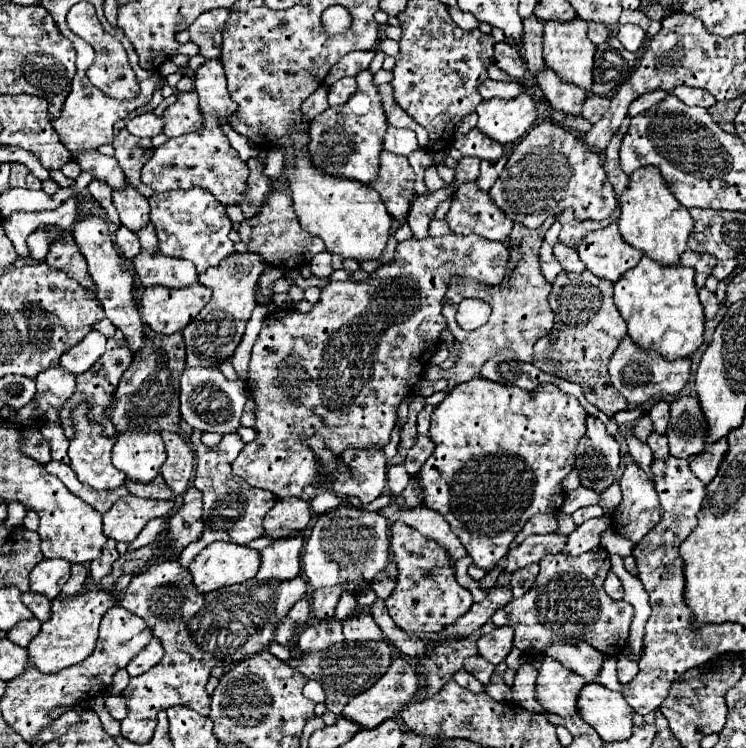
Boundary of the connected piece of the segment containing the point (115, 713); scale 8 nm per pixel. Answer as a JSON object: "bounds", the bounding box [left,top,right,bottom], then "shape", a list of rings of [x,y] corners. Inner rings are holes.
{"bounds":[105,695,127,721],"shape":[[[107,695],[105,707],[111,713],[111,717],[117,721],[123,721],[127,717],[127,703],[123,695]]]}

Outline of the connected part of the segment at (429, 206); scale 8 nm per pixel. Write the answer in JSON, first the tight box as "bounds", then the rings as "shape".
{"bounds":[407,183,457,239],"shape":[[[451,183],[451,185],[445,185],[445,187],[439,189],[439,191],[429,191],[429,193],[425,193],[425,195],[417,195],[417,197],[415,197],[415,201],[411,203],[409,215],[407,215],[407,225],[411,227],[415,239],[427,237],[427,225],[429,225],[429,221],[433,219],[435,207],[437,207],[443,199],[447,199],[449,195],[453,195],[455,191],[457,191],[457,183]]]}

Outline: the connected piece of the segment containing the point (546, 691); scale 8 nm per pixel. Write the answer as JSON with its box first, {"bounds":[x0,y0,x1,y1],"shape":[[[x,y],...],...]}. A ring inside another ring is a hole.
{"bounds":[535,657,585,717],"shape":[[[545,657],[539,667],[539,675],[535,681],[537,701],[545,711],[567,717],[577,713],[577,695],[583,689],[585,679],[577,673],[571,673],[561,663],[551,657]]]}

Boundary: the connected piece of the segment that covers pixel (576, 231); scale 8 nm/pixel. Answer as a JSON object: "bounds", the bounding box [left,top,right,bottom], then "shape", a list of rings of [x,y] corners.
{"bounds":[559,209,615,247],"shape":[[[565,209],[559,215],[559,221],[563,225],[561,235],[559,235],[559,241],[565,243],[565,245],[569,245],[569,247],[577,247],[579,245],[579,239],[583,239],[585,233],[595,231],[595,229],[603,229],[605,225],[615,223],[615,215],[609,217],[609,219],[605,219],[605,221],[583,221],[583,223],[579,223],[579,221],[575,221],[573,211],[571,209]]]}

